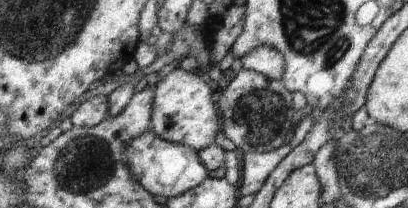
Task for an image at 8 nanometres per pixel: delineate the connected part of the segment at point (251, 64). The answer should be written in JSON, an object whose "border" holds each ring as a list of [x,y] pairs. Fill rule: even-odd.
{"border":[[[255,46],[240,62],[242,69],[254,70],[269,79],[282,81],[286,71],[286,60],[283,53],[279,53],[273,47]]]}

